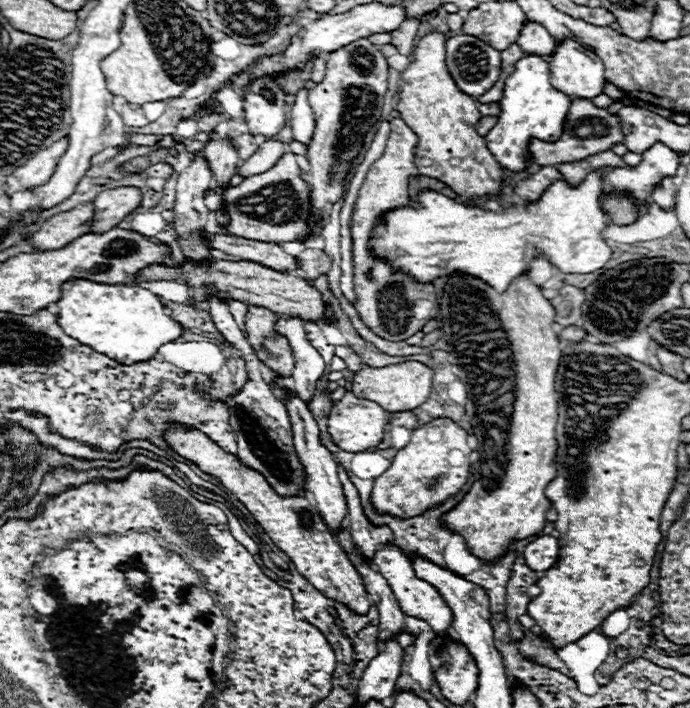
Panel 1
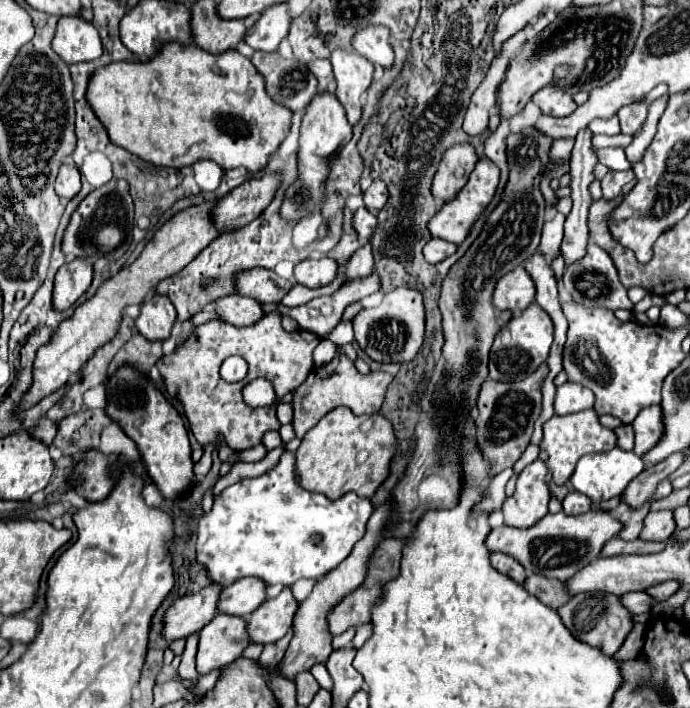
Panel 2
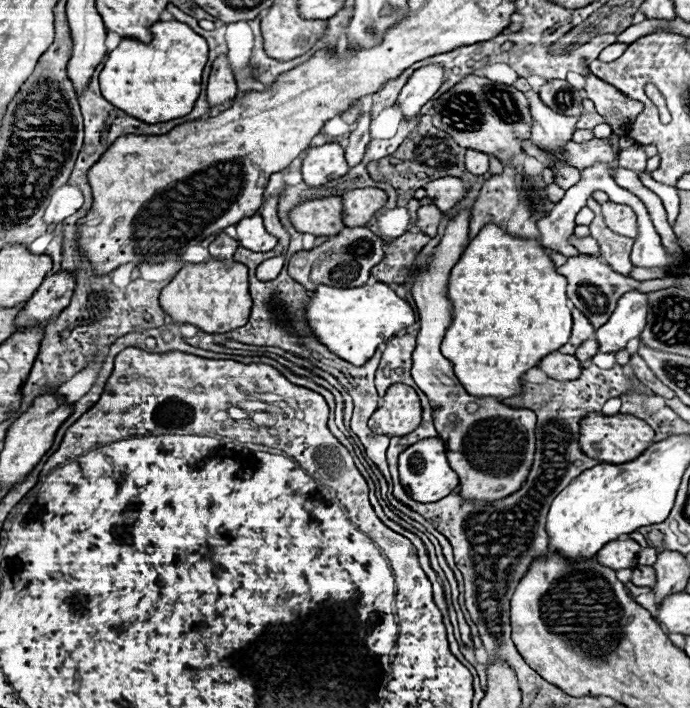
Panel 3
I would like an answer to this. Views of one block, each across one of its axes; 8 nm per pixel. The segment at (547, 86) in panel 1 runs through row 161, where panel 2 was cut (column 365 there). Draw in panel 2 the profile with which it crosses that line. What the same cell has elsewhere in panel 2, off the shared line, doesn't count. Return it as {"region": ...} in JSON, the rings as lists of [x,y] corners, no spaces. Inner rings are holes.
{"region":[[[284,452],[280,464],[258,476],[240,480],[214,500],[214,506],[208,514],[202,516],[198,524],[198,542],[196,542],[196,562],[202,562],[208,570],[212,582],[222,586],[232,584],[244,576],[258,576],[266,584],[282,584],[292,586],[300,578],[318,580],[332,568],[336,568],[352,550],[352,546],[364,536],[366,522],[374,512],[374,504],[370,498],[360,498],[354,492],[348,492],[336,500],[326,494],[308,492],[300,486],[296,474],[296,458],[292,452]]]}

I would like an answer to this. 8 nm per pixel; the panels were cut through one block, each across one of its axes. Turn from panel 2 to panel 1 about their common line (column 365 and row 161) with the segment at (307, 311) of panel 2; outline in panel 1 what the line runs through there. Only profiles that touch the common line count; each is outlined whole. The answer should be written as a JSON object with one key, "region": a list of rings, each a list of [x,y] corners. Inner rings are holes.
{"region":[[[284,154],[270,170],[248,176],[242,184],[232,186],[224,194],[228,214],[232,218],[228,230],[234,236],[258,240],[258,242],[304,242],[310,236],[308,220],[312,218],[310,184],[302,180],[302,170],[296,162],[296,154]],[[268,186],[268,196],[262,190]]]}

